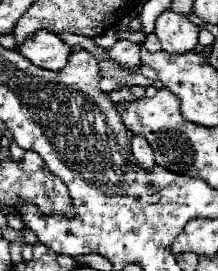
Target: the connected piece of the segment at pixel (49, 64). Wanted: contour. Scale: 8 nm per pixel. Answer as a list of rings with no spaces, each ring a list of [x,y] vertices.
[[[39,31],[39,33],[33,33],[31,37],[27,37],[27,41],[23,41],[23,45],[19,45],[19,53],[37,67],[59,71],[65,67],[71,47],[67,43],[63,43],[55,33]]]

